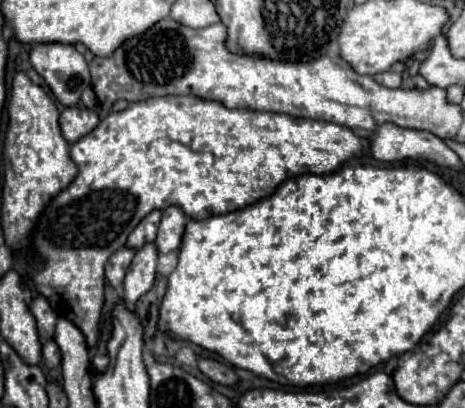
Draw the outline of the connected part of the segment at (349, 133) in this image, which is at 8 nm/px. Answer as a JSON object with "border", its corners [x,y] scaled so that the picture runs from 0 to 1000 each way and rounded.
{"border":[[[355,235],[355,240],[316,240],[303,250],[286,250],[277,255],[277,265],[269,265],[265,275],[239,275],[230,289],[222,289],[213,299],[213,309],[187,328],[183,338],[174,338],[170,348],[161,348],[153,358],[153,392],[166,402],[170,426],[166,436],[148,451],[148,461],[140,461],[127,480],[118,480],[110,490],[110,500],[97,510],[97,520],[84,534],[80,564],[71,569],[67,583],[67,608],[71,618],[92,637],[92,657],[88,667],[75,667],[75,696],[80,711],[110,740],[114,760],[153,784],[157,794],[166,794],[178,819],[187,824],[191,848],[200,848],[209,838],[209,799],[213,799],[213,775],[217,775],[217,750],[222,750],[222,701],[226,701],[226,647],[234,637],[234,627],[273,593],[273,578],[282,574],[282,564],[333,510],[351,515],[359,500],[355,495],[376,495],[394,510],[394,520],[419,539],[437,539],[462,525],[492,525],[505,515],[518,515],[527,505],[540,505],[566,485],[578,485],[617,436],[630,436],[639,426],[712,426],[720,417],[729,417],[746,392],[776,382],[785,368],[794,368],[794,343],[768,333],[759,319],[729,309],[729,304],[712,304],[712,299],[690,299],[690,294],[647,294],[647,289],[630,289],[617,279],[587,279],[587,275],[540,275],[540,270],[492,270],[484,265],[475,250],[467,245],[437,245],[424,235]]]}

